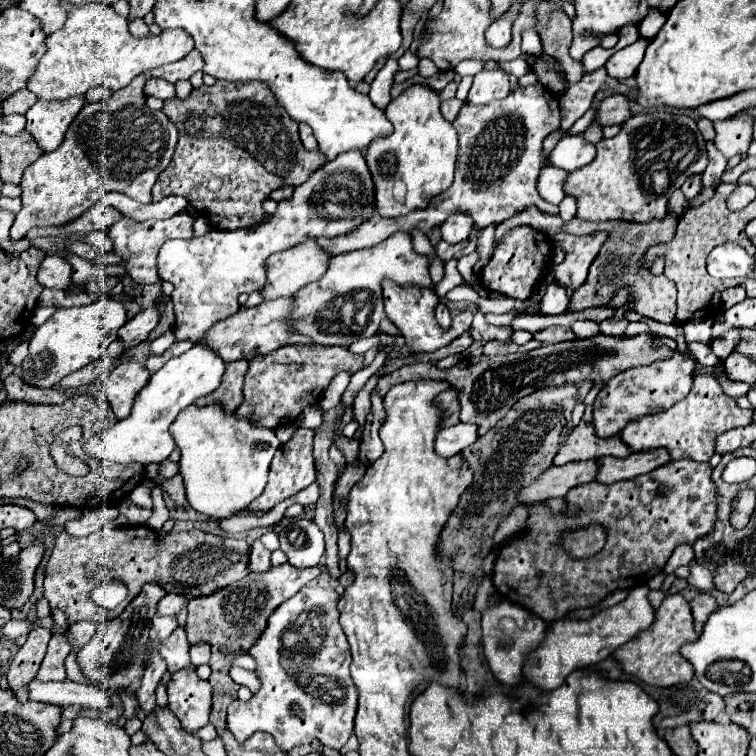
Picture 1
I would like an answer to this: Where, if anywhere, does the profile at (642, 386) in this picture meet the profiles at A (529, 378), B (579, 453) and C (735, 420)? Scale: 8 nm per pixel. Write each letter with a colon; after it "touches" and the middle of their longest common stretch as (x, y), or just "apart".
A: touches (641, 365)
B: touches (602, 437)
C: touches (662, 409)

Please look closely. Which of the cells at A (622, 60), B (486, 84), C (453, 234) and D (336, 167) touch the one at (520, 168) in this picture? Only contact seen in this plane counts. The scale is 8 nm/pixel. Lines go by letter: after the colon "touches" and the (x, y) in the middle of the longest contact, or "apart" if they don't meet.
A: apart
B: touches (490, 101)
C: touches (459, 211)
D: touches (346, 231)

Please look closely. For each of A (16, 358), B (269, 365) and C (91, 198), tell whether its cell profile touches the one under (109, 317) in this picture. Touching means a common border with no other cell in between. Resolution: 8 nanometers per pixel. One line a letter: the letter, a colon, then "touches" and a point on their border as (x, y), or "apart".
A: touches (25, 356)
B: apart
C: apart

